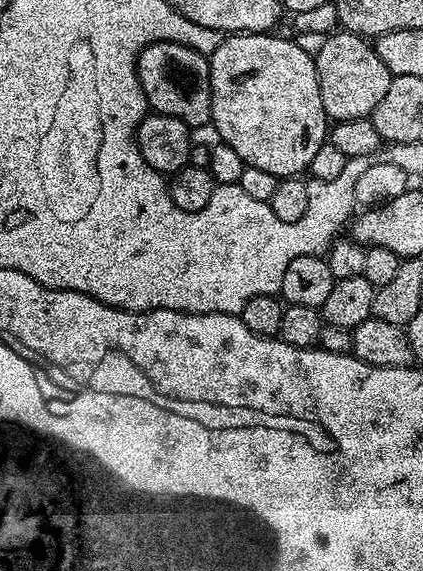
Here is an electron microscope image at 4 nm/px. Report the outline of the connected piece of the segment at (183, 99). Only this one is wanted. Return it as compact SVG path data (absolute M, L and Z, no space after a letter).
M157 41L138 52L138 78L146 96L146 104L155 113L175 117L184 124L211 124L210 62L207 54L175 41Z

